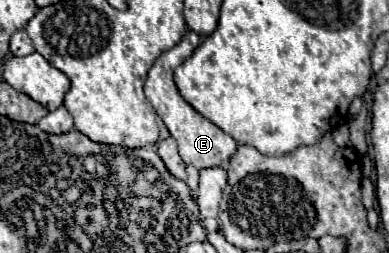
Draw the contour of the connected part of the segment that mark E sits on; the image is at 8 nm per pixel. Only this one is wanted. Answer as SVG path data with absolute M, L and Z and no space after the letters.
M186 30L186 34L182 36L182 40L172 48L166 50L158 56L158 60L154 62L154 66L150 68L146 82L144 82L144 94L148 98L148 102L154 106L154 110L158 112L158 116L164 120L166 128L170 130L172 138L178 142L178 150L180 156L186 164L200 168L210 168L210 166L222 166L230 160L230 156L236 152L236 142L232 136L228 136L226 132L222 132L216 124L212 124L208 118L204 118L200 112L196 112L178 92L176 84L174 84L174 68L178 64L182 64L186 58L192 56L194 48L200 44L200 36L192 30Z

